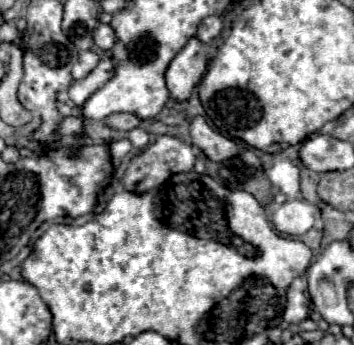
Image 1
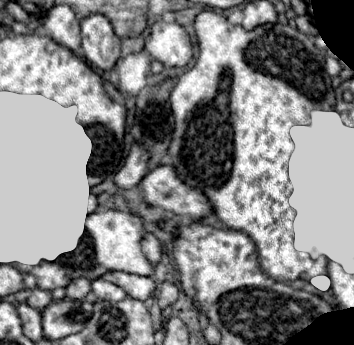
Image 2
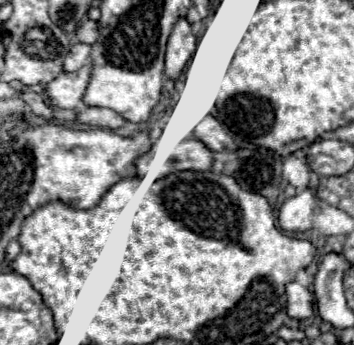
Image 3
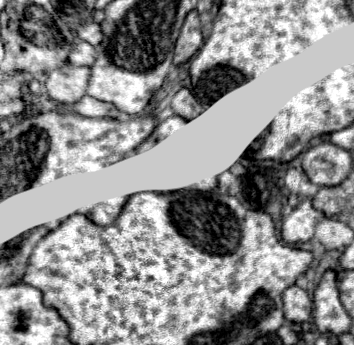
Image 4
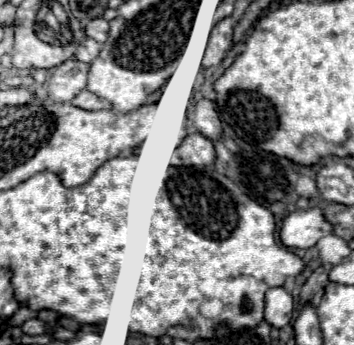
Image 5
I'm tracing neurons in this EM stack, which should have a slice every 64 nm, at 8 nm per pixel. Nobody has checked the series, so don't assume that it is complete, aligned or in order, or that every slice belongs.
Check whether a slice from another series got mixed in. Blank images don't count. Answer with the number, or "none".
none

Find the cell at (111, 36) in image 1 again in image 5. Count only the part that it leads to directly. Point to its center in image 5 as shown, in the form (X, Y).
(97, 29)

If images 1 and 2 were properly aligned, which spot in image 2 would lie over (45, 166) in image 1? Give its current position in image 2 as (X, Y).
(215, 295)

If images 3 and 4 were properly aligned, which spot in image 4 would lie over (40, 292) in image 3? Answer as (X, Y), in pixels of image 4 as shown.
(51, 305)

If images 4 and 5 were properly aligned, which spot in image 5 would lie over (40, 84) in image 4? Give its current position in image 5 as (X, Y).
(47, 80)

